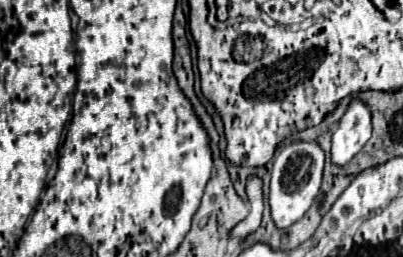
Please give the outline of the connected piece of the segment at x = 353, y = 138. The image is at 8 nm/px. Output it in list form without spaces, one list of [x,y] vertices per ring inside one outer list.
[[[353,98],[333,132],[331,162],[337,166],[347,164],[371,138],[371,112],[367,104]]]

